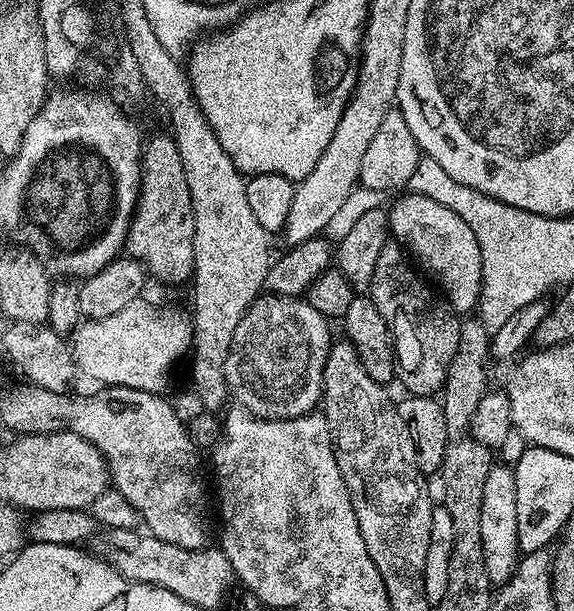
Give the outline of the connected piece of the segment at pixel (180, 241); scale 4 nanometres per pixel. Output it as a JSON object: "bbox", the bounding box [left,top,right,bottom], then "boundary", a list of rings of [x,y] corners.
{"bbox":[125,135,194,285],"boundary":[[[170,135],[149,138],[142,151],[142,186],[138,188],[138,206],[128,227],[125,252],[141,263],[153,280],[155,277],[166,285],[187,284],[194,276],[193,231],[192,199],[177,144]]]}

